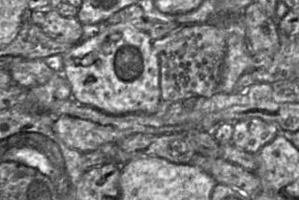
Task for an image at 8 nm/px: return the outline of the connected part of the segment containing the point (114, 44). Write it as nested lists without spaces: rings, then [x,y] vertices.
[[[129,23],[83,25],[84,40],[63,57],[63,74],[75,102],[108,115],[154,114],[161,101],[159,61],[145,31]]]

